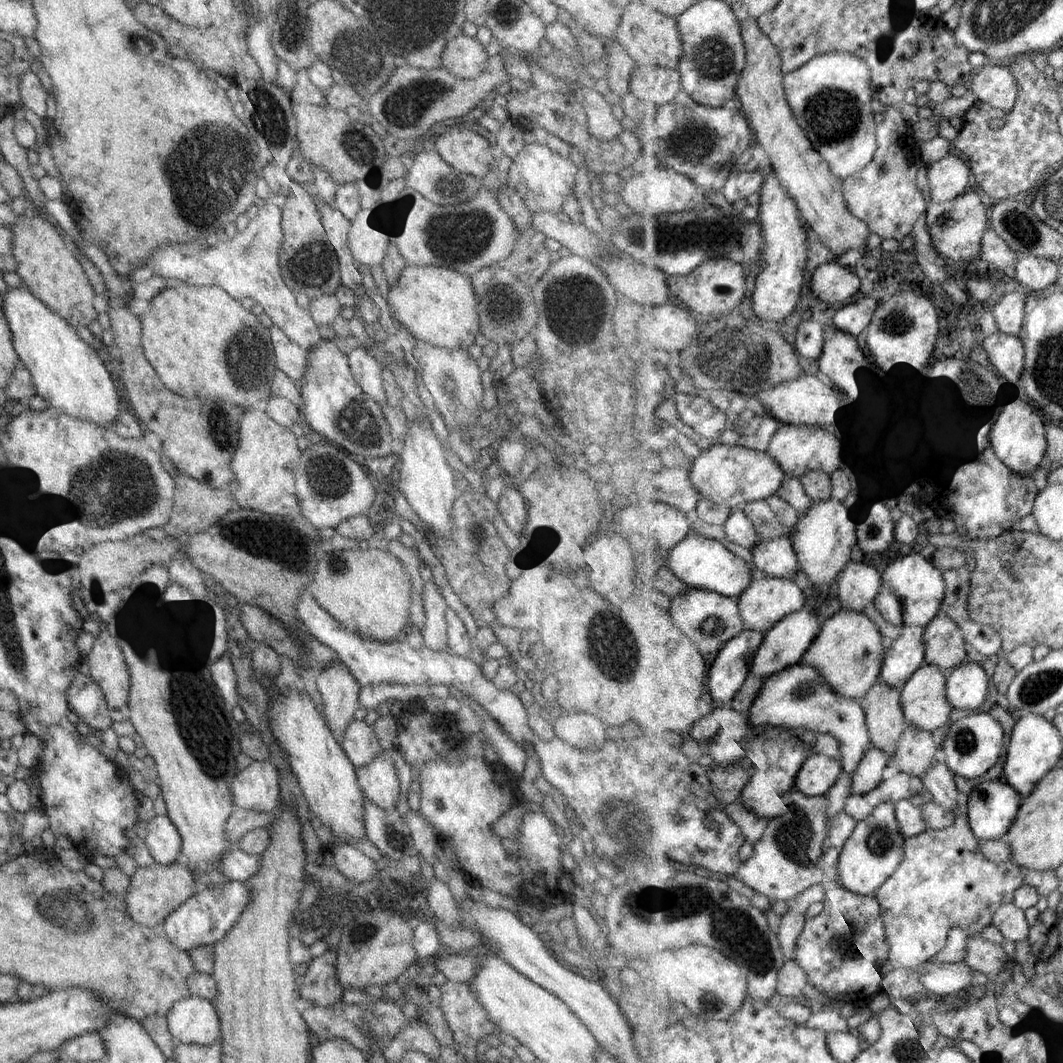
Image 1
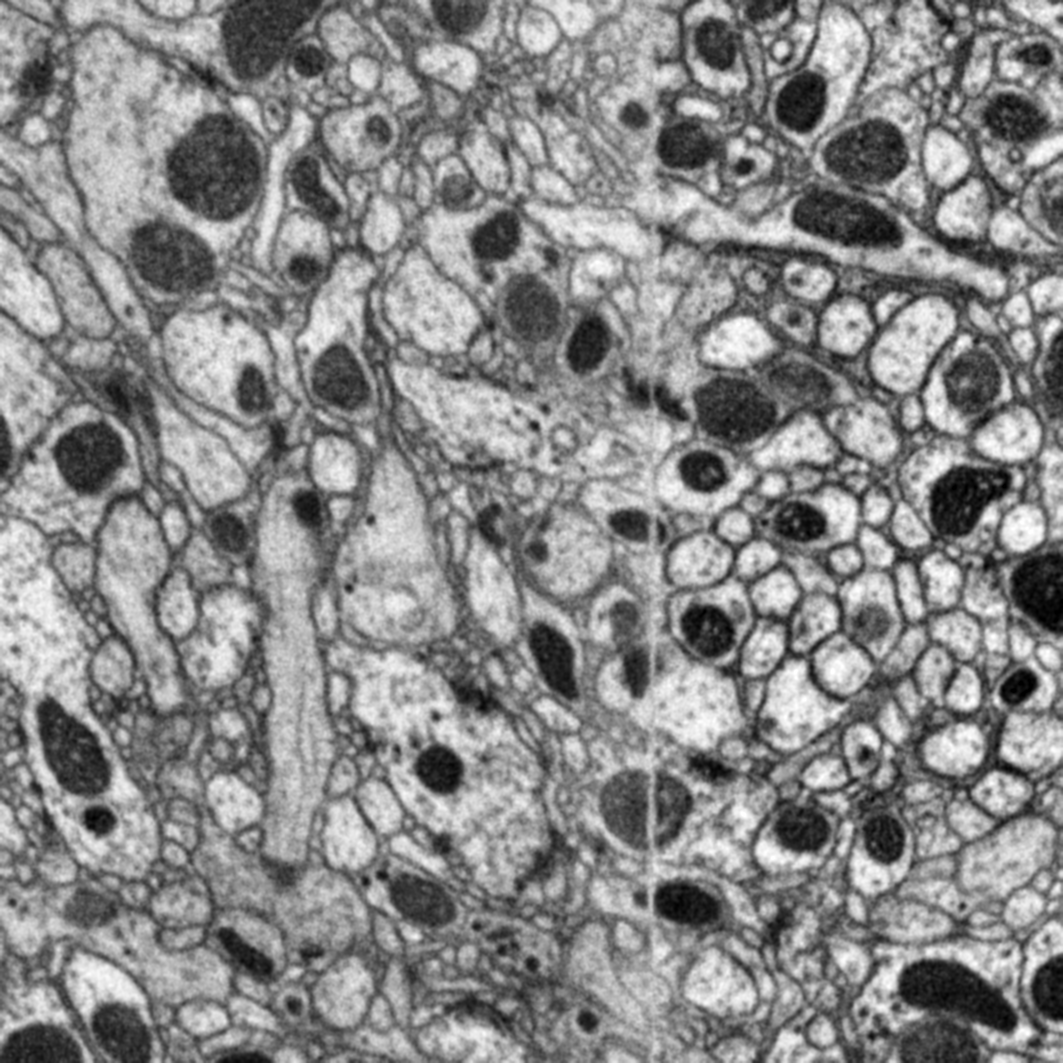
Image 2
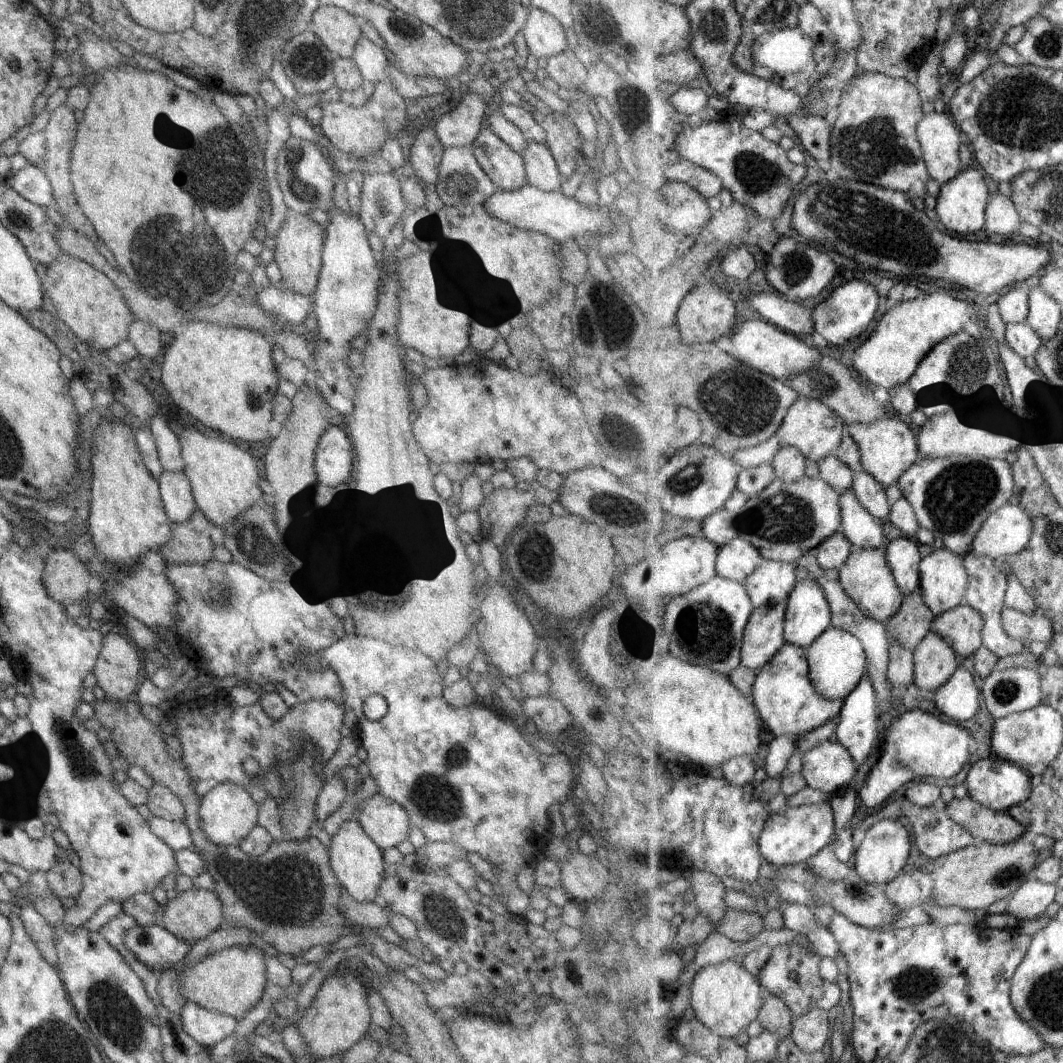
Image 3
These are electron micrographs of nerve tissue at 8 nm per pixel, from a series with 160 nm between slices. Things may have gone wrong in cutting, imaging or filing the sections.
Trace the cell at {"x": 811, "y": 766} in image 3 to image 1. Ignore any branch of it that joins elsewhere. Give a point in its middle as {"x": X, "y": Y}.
{"x": 820, "y": 773}

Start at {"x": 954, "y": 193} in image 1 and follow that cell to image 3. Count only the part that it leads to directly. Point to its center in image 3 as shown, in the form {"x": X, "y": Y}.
{"x": 941, "y": 140}

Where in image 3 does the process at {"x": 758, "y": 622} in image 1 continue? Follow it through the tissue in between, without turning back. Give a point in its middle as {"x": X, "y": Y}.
{"x": 773, "y": 583}

